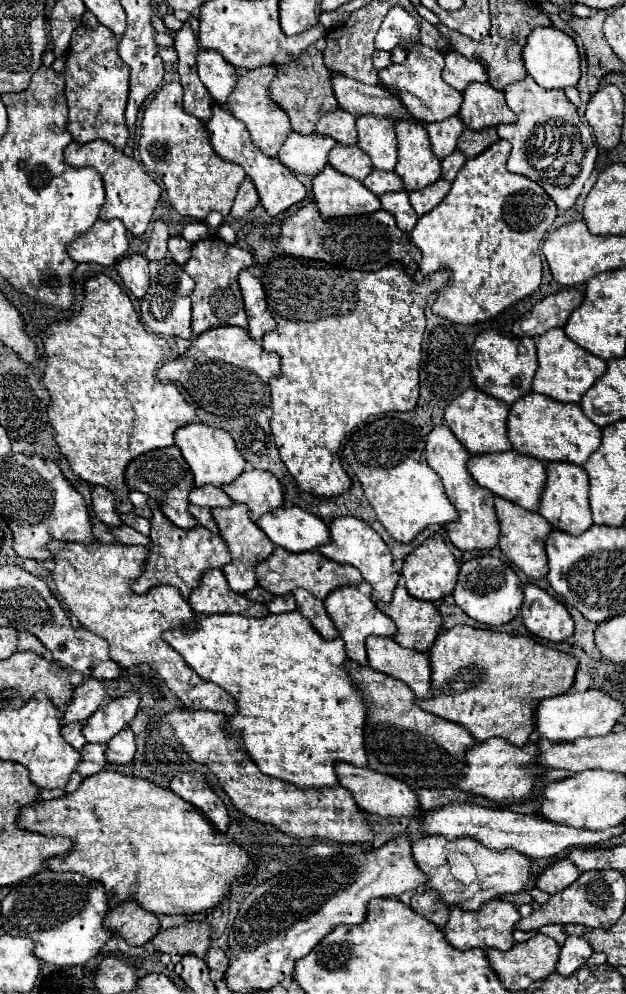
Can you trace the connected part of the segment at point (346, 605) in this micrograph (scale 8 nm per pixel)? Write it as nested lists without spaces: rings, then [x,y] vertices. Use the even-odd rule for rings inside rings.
[[[362,581],[354,587],[338,587],[336,591],[332,591],[332,595],[328,595],[324,599],[324,607],[328,611],[328,617],[332,619],[332,623],[336,625],[338,633],[340,633],[340,639],[344,641],[344,649],[346,649],[346,655],[360,663],[360,665],[368,665],[368,659],[366,659],[366,637],[370,635],[380,635],[380,637],[392,637],[396,633],[396,625],[394,621],[384,615],[376,603],[370,599],[370,591],[372,587]]]

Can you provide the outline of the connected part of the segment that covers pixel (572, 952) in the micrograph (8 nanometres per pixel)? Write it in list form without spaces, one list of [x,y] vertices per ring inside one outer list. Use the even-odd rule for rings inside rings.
[[[578,935],[566,937],[566,941],[560,949],[560,959],[556,963],[556,973],[560,973],[562,977],[574,975],[574,971],[578,967],[582,967],[590,955],[592,955],[592,947],[588,943],[584,943],[582,937],[578,937]]]

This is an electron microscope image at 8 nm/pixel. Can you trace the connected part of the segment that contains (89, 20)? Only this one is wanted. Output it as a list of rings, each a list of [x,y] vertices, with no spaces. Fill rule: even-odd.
[[[90,11],[82,25],[74,29],[70,49],[66,53],[66,103],[68,103],[68,131],[76,143],[104,139],[116,149],[124,149],[126,135],[126,97],[128,97],[128,65],[118,55],[118,37],[110,33]]]

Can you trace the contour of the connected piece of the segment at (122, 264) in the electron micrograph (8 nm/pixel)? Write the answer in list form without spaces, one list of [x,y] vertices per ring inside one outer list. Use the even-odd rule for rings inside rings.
[[[130,255],[124,257],[116,263],[116,271],[122,277],[124,285],[132,291],[136,299],[142,299],[148,285],[150,285],[150,275],[148,275],[148,259],[142,255]]]

